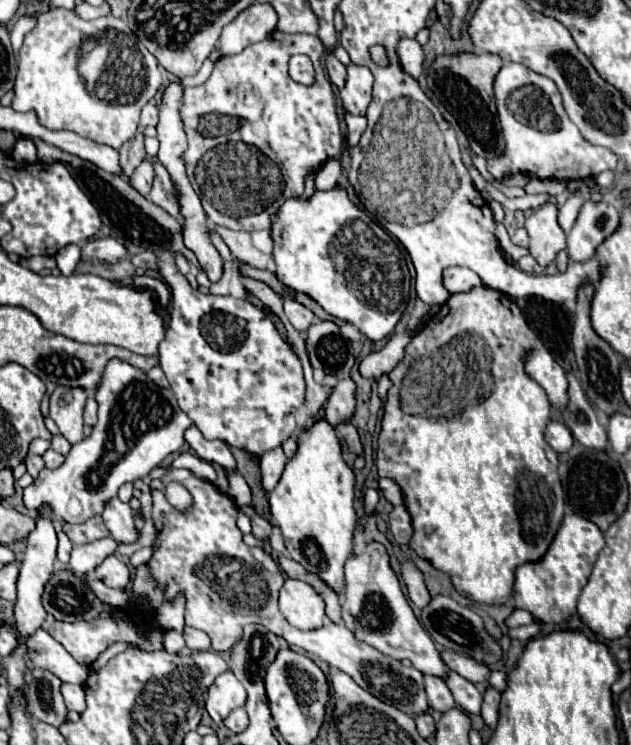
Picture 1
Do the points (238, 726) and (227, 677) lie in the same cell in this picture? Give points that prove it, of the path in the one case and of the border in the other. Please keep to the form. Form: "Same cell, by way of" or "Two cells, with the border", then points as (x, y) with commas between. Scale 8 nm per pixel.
Two cells, with the border (223, 727), (224, 720), (235, 709), (238, 709), (239, 707), (244, 707)

